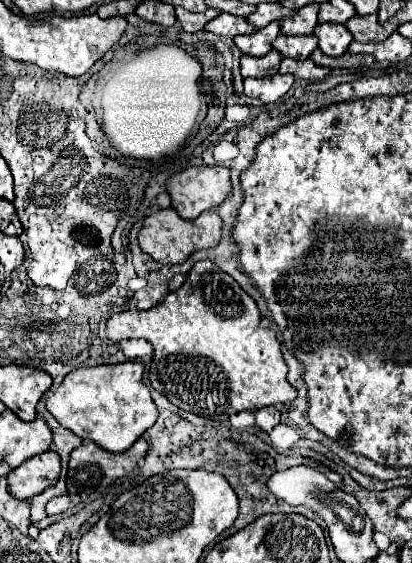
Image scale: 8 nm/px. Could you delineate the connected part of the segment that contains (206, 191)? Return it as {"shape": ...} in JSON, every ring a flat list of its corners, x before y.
{"shape":[[189,167,167,179,167,193,183,219,197,219,203,211,221,205,231,191,227,167]]}

